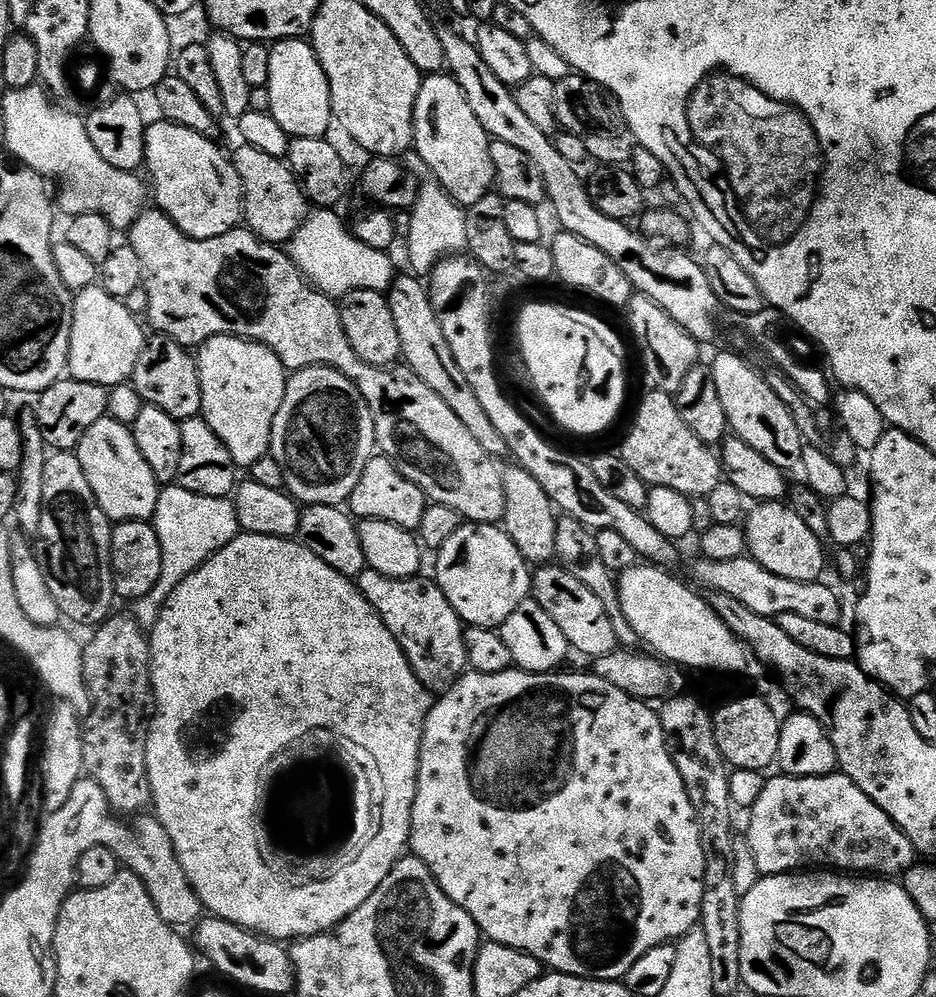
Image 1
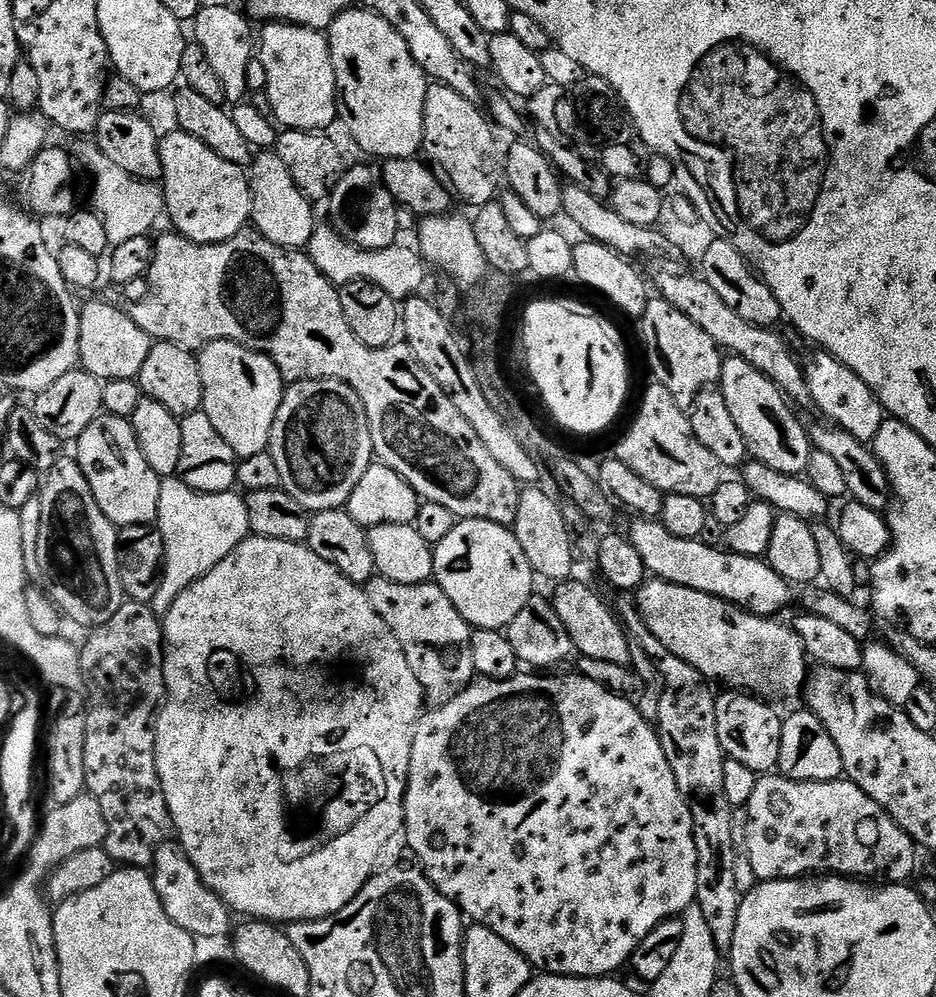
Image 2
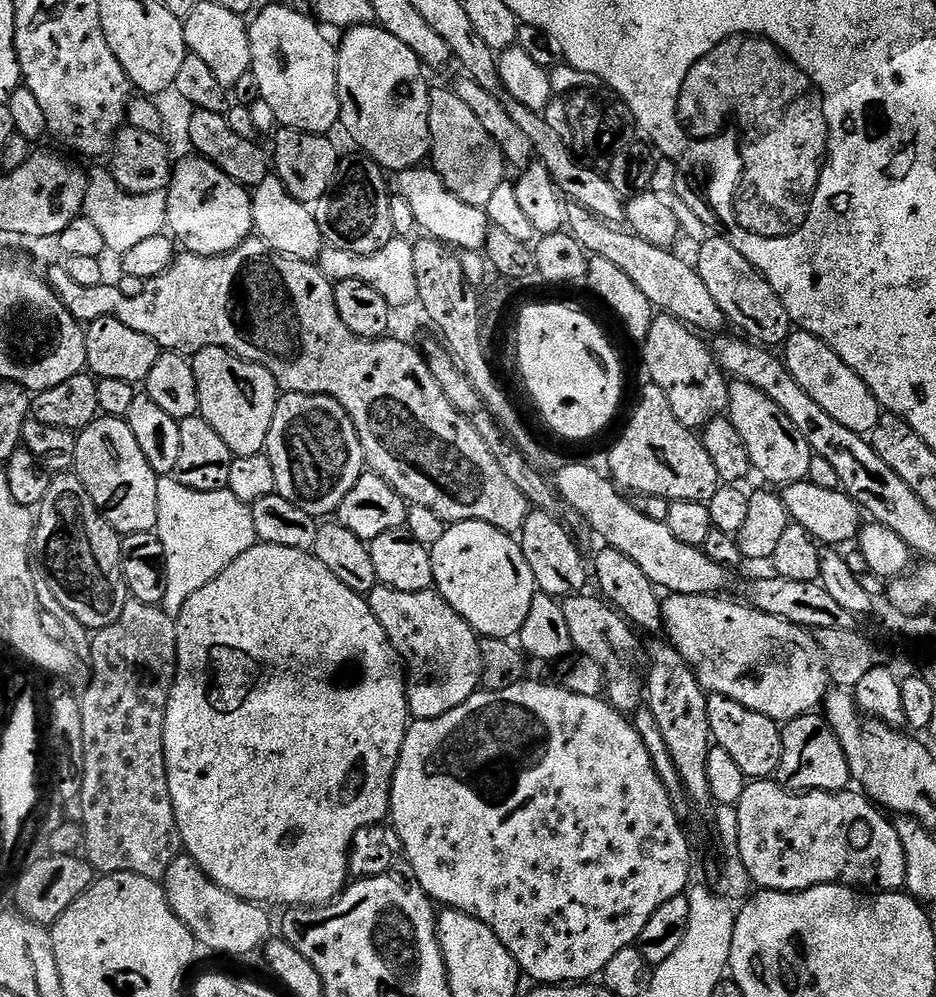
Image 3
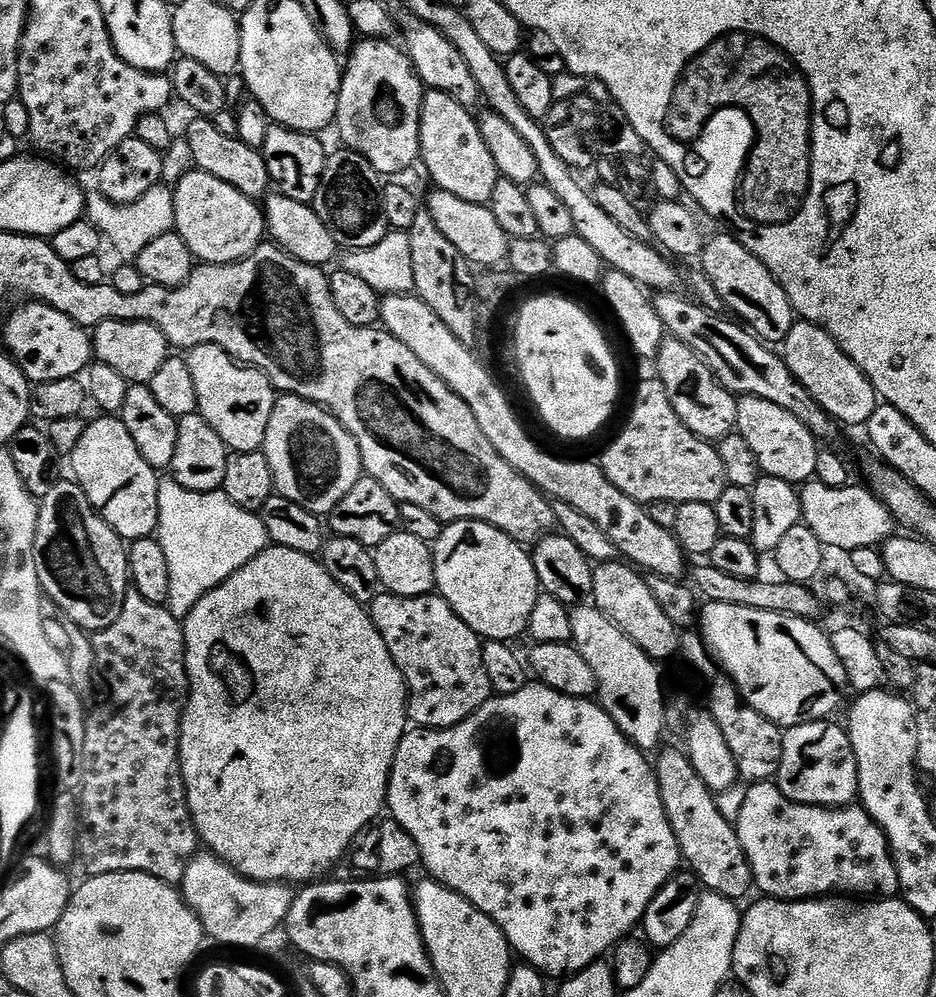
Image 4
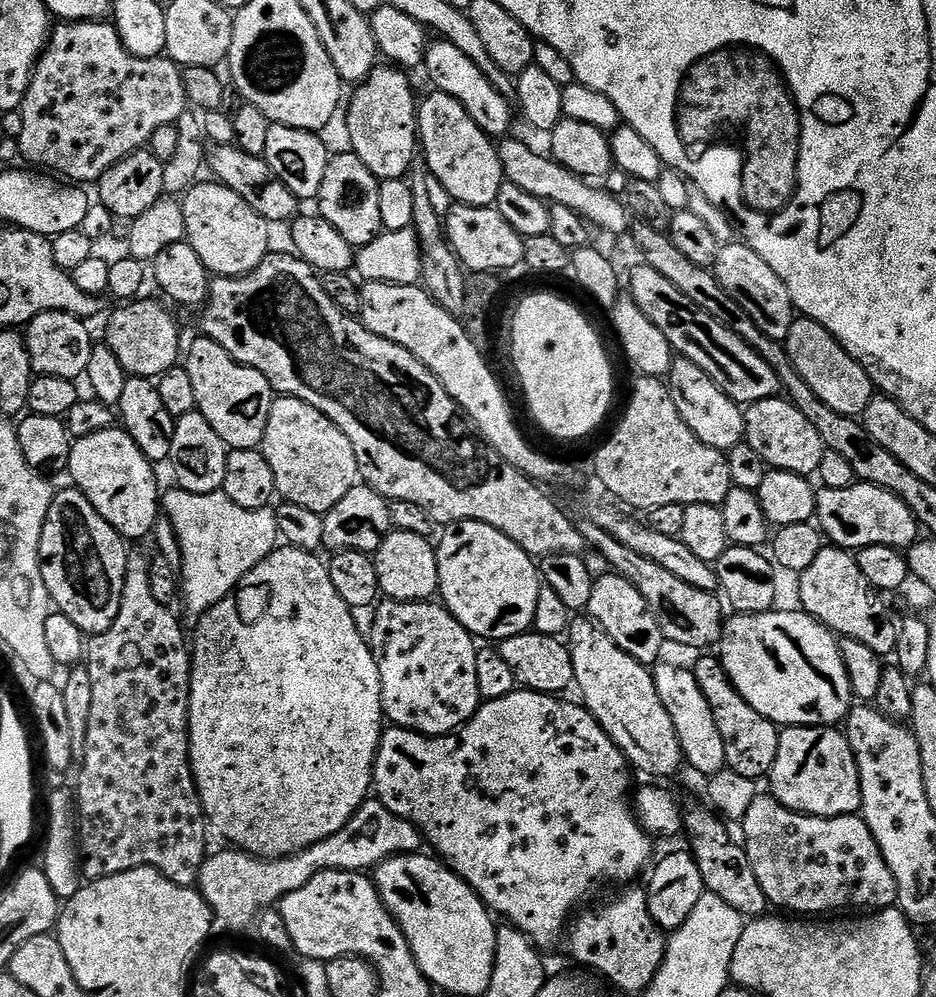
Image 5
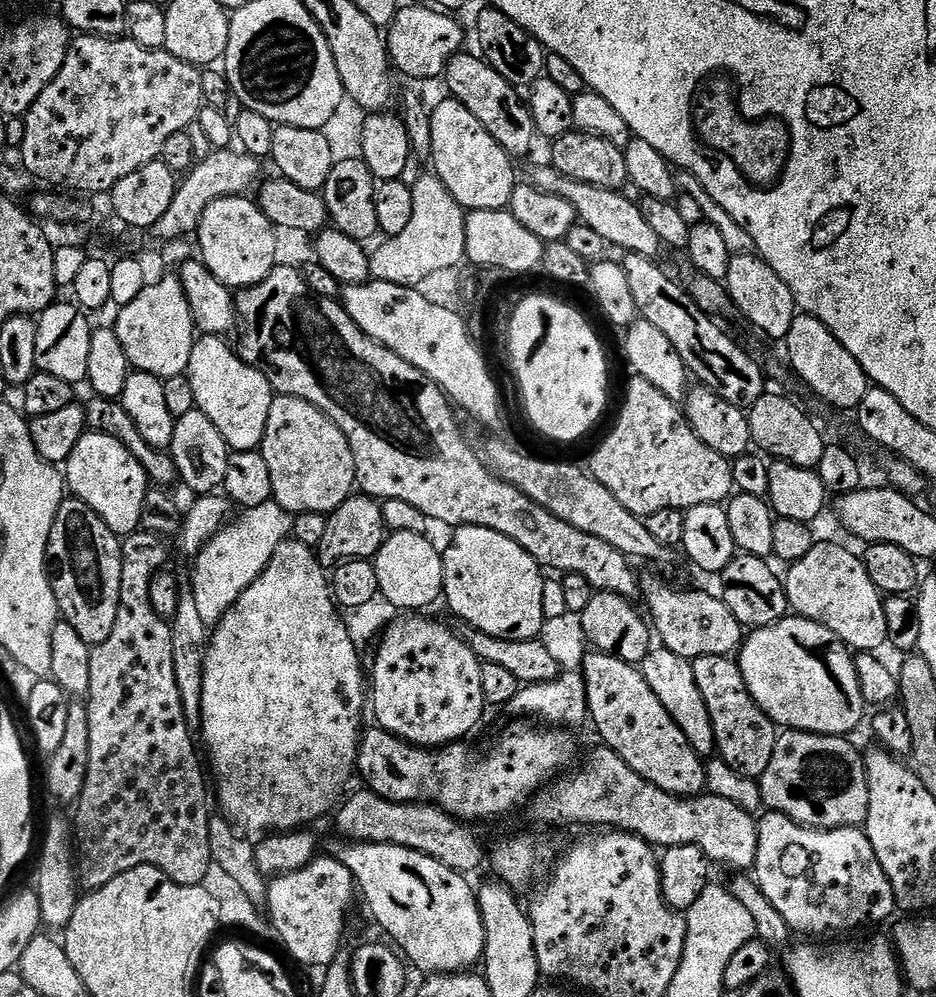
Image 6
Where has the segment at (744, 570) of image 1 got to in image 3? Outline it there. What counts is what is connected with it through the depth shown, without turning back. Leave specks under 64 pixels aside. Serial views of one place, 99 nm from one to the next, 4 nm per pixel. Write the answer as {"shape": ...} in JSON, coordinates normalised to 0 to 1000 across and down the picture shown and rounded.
{"shape":[[[607,463],[593,470],[592,488],[599,503],[625,518],[636,537],[642,543],[645,541],[646,547],[669,556],[669,560],[677,560],[677,564],[686,568],[686,576],[690,576],[690,580],[694,580],[694,584],[710,595],[754,598],[774,592],[769,590],[778,586],[780,574],[777,569],[761,563],[751,550],[724,544],[724,540],[716,536],[713,526],[690,520],[690,516],[686,516],[686,512],[682,512],[678,505],[665,495],[663,490],[642,473],[628,465]]]}

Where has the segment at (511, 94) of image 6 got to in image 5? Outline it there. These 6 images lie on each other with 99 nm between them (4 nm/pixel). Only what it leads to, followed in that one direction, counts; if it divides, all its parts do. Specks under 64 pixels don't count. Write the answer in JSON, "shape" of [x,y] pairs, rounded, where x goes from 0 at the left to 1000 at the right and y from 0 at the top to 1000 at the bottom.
{"shape":[[[469,38],[463,39],[457,46],[457,52],[453,56],[451,65],[452,71],[457,71],[457,76],[462,79],[462,88],[467,92],[475,92],[481,98],[485,98],[506,118],[506,122],[524,137],[538,138],[544,135],[547,128],[547,112],[549,116],[548,101],[536,98],[532,90],[524,84],[524,78],[489,50],[480,40]]]}

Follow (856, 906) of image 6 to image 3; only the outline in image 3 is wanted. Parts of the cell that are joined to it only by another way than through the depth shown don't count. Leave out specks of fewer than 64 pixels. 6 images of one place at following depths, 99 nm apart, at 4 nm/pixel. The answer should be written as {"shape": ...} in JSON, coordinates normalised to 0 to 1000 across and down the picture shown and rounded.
{"shape":[[[825,780],[803,782],[793,796],[790,806],[785,807],[788,816],[788,853],[791,861],[796,866],[797,873],[809,892],[822,895],[856,895],[875,887],[901,887],[916,893],[939,893],[951,895],[965,892],[968,888],[968,857],[964,853],[964,845],[957,836],[956,825],[948,822],[946,815],[926,798],[918,793],[903,792],[900,794],[843,794],[832,784]]]}

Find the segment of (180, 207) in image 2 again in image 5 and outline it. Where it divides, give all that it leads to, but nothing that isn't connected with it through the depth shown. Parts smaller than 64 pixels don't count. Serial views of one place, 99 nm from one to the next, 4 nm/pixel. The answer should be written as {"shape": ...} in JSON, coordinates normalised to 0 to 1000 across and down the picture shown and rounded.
{"shape":[[[210,183],[196,198],[200,244],[212,251],[212,259],[216,259],[228,278],[262,277],[288,256],[287,222],[263,207],[263,203],[259,203],[259,199],[250,195],[250,191],[234,183],[225,184]]]}

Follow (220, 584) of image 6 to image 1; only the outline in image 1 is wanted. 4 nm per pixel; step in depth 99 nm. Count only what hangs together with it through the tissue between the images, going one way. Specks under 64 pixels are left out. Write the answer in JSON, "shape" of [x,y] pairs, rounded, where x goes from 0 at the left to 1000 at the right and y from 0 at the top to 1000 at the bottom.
{"shape":[[[179,487],[172,492],[165,529],[169,544],[173,544],[173,580],[169,580],[169,588],[165,588],[165,592],[160,592],[156,600],[144,603],[139,611],[140,617],[155,632],[161,632],[169,624],[175,606],[182,596],[186,596],[190,584],[215,570],[224,559],[259,534],[251,505],[247,501],[218,498],[191,487]]]}

